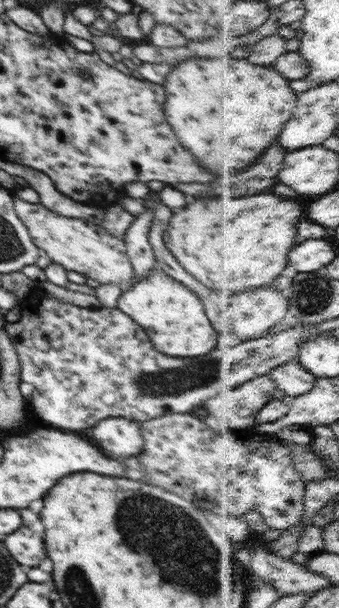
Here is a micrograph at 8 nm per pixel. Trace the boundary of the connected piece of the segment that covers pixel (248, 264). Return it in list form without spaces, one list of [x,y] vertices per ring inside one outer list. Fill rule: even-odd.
[[[257,194],[241,200],[201,198],[183,210],[174,210],[164,234],[165,246],[177,262],[211,290],[245,292],[275,283],[281,274],[293,272],[289,252],[298,244],[300,222],[308,217],[303,204]]]

